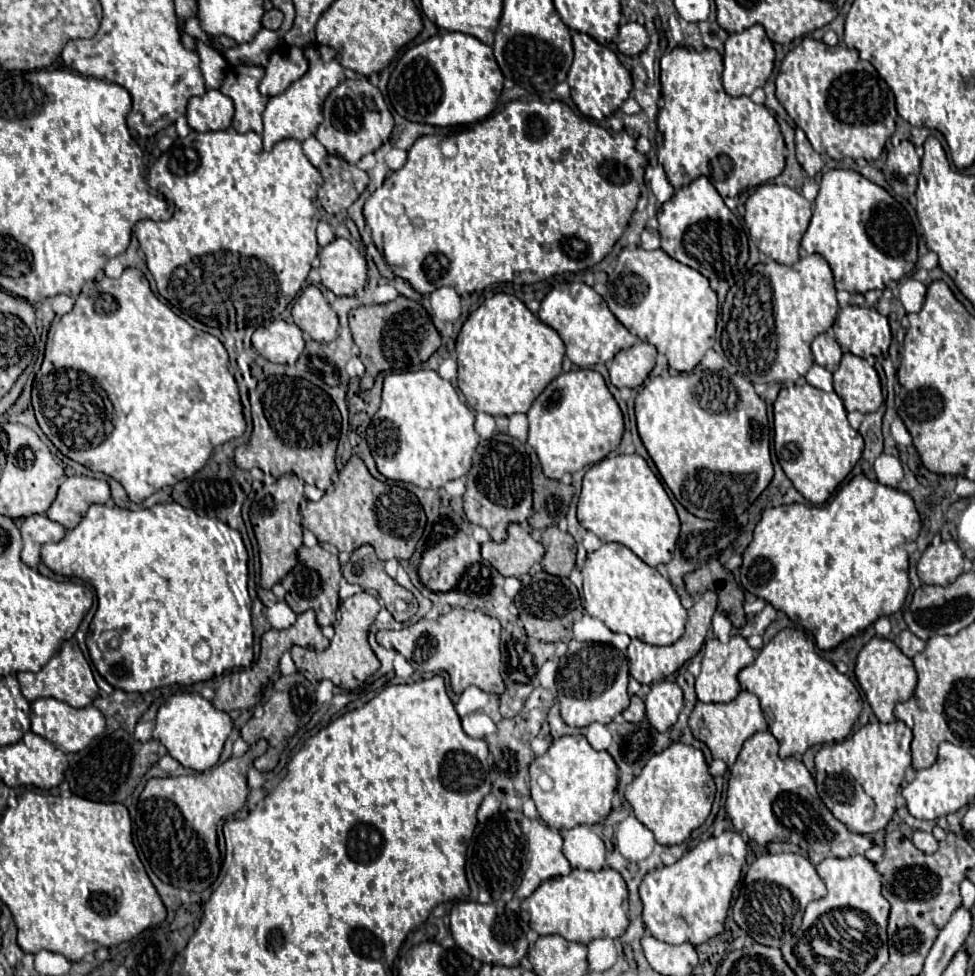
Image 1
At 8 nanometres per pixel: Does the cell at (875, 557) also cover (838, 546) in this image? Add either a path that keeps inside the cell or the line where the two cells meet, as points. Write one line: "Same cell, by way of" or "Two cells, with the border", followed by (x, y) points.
Same cell, by way of (868, 557)

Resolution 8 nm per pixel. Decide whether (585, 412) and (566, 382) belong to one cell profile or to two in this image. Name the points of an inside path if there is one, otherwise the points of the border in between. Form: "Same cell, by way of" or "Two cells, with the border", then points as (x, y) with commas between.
Same cell, by way of (574, 396)

